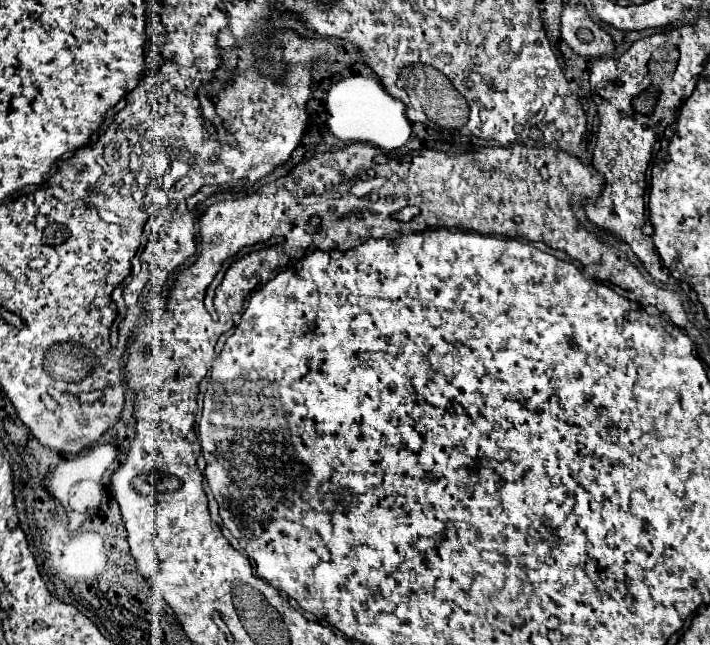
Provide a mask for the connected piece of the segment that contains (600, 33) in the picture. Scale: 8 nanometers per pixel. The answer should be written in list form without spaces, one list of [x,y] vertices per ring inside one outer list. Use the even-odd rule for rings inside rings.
[[[565,3],[561,15],[561,37],[577,55],[583,57],[607,57],[615,51],[609,33],[595,23],[583,3]]]

